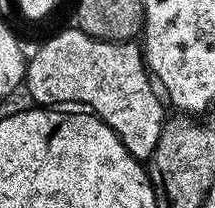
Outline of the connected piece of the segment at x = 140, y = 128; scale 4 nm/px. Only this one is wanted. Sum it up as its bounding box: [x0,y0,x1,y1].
[24,29,164,161]

